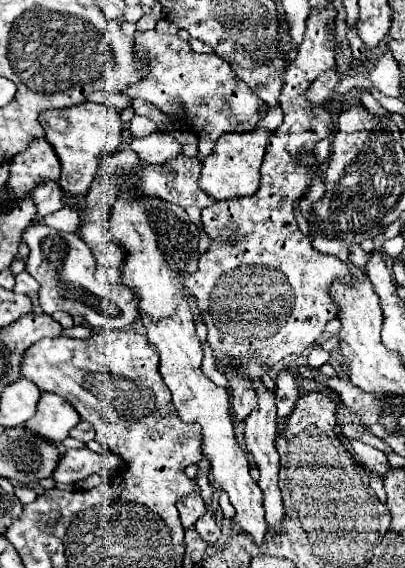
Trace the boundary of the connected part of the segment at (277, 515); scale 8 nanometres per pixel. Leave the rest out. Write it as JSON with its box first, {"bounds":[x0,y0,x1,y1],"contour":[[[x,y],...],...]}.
{"bounds":[246,381,284,527],"contour":[[[252,381],[252,389],[256,391],[258,397],[258,405],[256,409],[246,417],[246,447],[252,455],[252,459],[256,461],[256,467],[260,469],[260,479],[258,479],[258,487],[264,493],[264,509],[266,509],[266,523],[276,527],[282,523],[284,519],[284,505],[282,505],[282,497],[280,497],[280,489],[278,489],[278,451],[274,447],[274,439],[276,439],[276,403],[274,403],[274,393],[266,389],[266,385],[262,381]]]}

